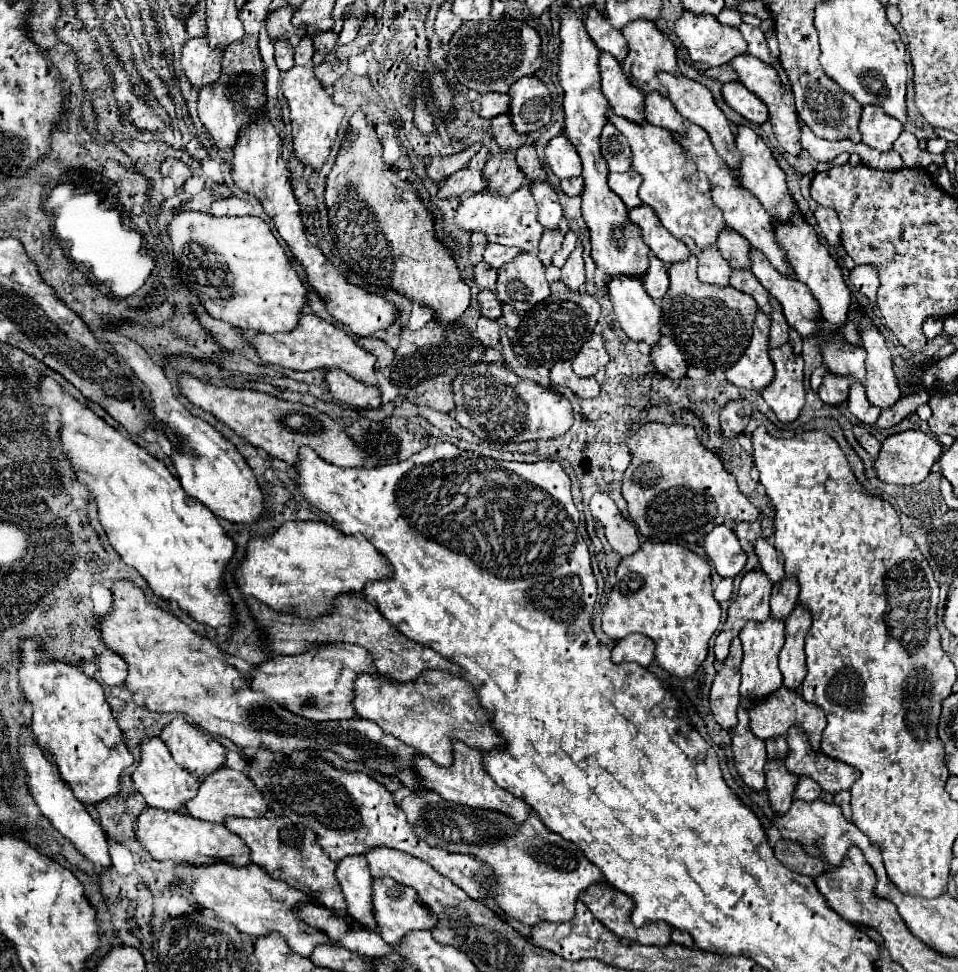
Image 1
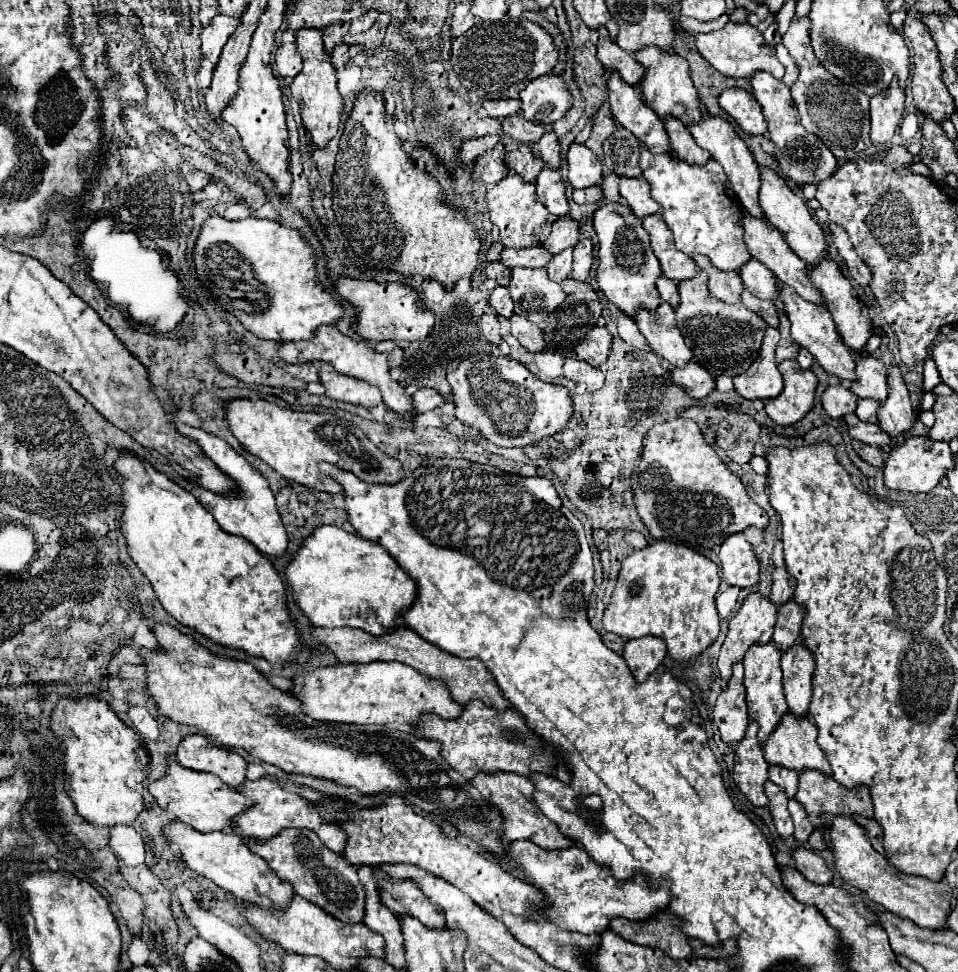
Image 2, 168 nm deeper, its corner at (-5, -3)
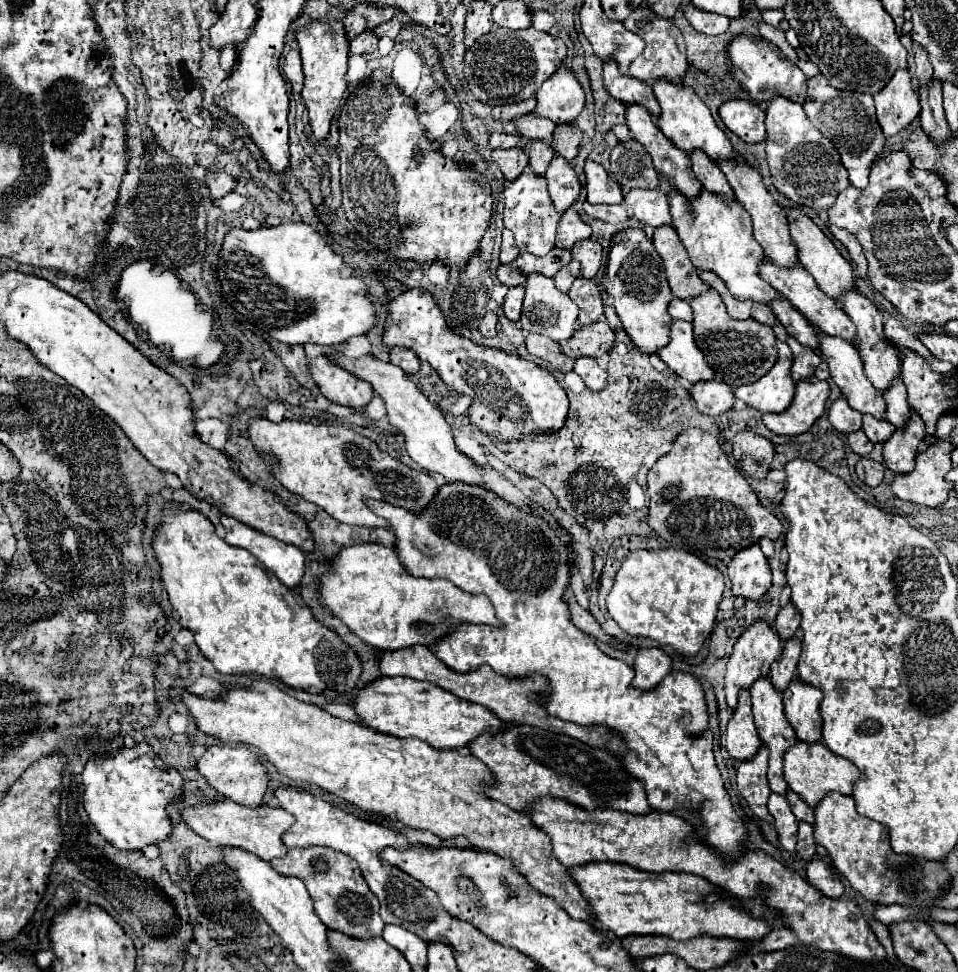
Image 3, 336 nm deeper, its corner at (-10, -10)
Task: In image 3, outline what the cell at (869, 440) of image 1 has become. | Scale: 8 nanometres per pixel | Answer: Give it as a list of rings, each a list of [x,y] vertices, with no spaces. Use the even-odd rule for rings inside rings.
[[[860,458],[860,462],[856,464],[856,476],[864,484],[876,488],[882,482],[882,478],[884,478],[884,466],[880,462],[870,460],[870,458]]]

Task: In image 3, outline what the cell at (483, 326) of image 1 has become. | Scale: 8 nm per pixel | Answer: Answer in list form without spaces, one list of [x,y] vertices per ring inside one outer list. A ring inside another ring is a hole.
[[[488,312],[484,318],[482,318],[482,322],[480,322],[480,332],[484,334],[484,336],[488,336],[488,338],[494,338],[496,336],[496,324],[498,324],[498,318],[496,318],[496,314],[494,312]]]

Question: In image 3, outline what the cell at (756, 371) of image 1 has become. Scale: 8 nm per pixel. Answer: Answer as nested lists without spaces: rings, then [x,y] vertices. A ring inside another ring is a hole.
[[[778,342],[778,360],[762,380],[736,388],[736,398],[758,412],[782,412],[792,404],[796,382],[790,376],[792,352],[786,342]]]

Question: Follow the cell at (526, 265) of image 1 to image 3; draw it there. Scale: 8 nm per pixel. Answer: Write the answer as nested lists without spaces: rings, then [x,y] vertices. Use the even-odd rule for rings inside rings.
[[[530,274],[526,280],[526,298],[524,298],[524,310],[520,316],[520,326],[522,330],[534,332],[534,334],[544,334],[556,342],[568,340],[576,328],[578,320],[578,306],[568,298],[568,294],[560,292],[554,286],[552,278],[546,278],[542,274]]]

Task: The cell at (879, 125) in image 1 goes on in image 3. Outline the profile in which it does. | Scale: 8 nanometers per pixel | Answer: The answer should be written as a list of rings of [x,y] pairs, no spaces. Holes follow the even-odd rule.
[[[908,68],[896,70],[882,92],[874,94],[874,104],[878,124],[882,126],[886,138],[898,134],[920,114],[918,94],[912,88],[912,76]]]

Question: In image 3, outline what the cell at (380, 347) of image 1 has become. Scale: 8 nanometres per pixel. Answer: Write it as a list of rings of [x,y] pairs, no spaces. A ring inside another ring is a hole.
[[[394,346],[394,348],[390,350],[390,362],[396,364],[396,366],[400,366],[406,374],[416,374],[416,372],[420,370],[420,360],[418,360],[418,356],[416,356],[412,350],[408,350],[408,348]]]

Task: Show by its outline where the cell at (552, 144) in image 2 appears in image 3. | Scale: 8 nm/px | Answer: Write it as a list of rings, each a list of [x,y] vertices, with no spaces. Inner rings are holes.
[[[560,124],[552,136],[552,148],[566,160],[574,160],[582,142],[582,130],[574,124]]]

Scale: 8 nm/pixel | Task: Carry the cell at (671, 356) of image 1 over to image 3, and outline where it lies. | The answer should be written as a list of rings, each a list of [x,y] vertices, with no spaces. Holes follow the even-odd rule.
[[[716,380],[694,384],[692,400],[694,400],[696,408],[708,416],[718,416],[718,414],[728,412],[734,408],[734,402],[736,402],[732,388],[724,382],[716,382]]]

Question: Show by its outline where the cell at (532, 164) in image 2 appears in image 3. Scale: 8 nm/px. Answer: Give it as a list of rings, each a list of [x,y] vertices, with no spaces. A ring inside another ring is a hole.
[[[528,140],[524,144],[524,152],[530,156],[530,170],[534,170],[538,176],[544,176],[550,160],[554,158],[554,148],[544,140]]]

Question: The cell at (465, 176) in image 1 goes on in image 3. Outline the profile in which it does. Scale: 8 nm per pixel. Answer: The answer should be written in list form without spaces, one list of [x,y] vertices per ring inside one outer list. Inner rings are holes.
[[[496,148],[492,152],[492,158],[494,158],[494,164],[500,166],[500,170],[508,182],[516,180],[528,166],[528,156],[524,154],[522,148],[510,148],[510,150]]]

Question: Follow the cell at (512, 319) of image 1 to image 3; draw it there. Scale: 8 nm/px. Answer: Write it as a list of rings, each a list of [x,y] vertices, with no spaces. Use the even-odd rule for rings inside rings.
[[[528,334],[526,336],[526,350],[532,356],[542,358],[552,370],[560,372],[570,372],[574,368],[574,360],[564,356],[560,350],[560,344],[542,336],[542,334]]]

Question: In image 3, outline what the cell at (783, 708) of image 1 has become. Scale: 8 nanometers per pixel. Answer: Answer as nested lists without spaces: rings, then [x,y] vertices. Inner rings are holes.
[[[798,742],[794,744],[794,748],[790,748],[790,752],[786,752],[784,778],[788,782],[788,788],[796,792],[810,808],[814,808],[830,792],[840,792],[840,794],[850,796],[854,784],[862,780],[864,776],[846,758],[834,756],[834,752],[830,752],[824,744]]]

